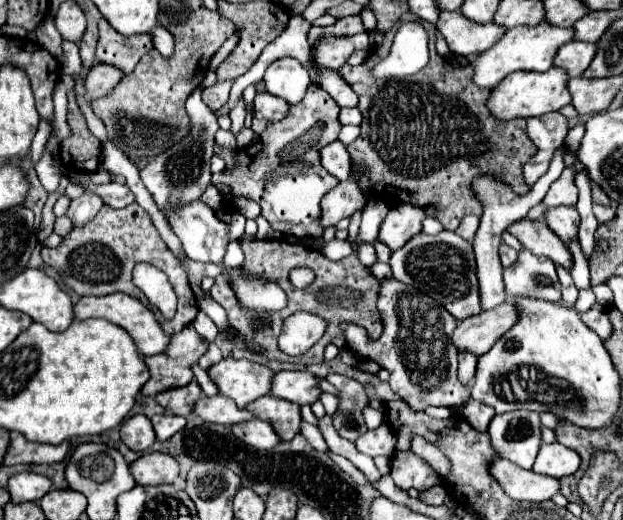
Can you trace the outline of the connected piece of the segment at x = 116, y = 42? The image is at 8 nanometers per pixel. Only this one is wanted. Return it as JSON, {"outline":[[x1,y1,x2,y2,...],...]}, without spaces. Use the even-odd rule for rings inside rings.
{"outline":[[105,19,99,21,99,43,97,43,97,63,117,65,125,75,129,75,137,61,153,49,151,37,145,33,139,35,121,35]]}

